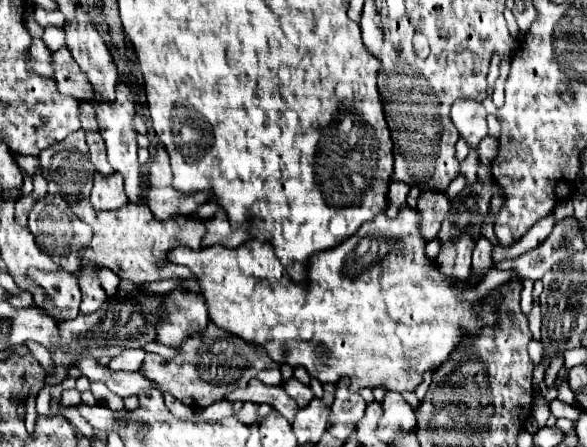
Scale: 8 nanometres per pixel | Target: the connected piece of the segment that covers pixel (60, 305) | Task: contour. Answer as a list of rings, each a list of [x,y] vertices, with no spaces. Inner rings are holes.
[[[32,269],[30,277],[34,285],[40,285],[46,291],[46,295],[50,295],[50,299],[54,301],[56,309],[46,311],[50,317],[74,319],[80,313],[78,309],[80,307],[80,287],[78,287],[76,273],[66,273],[66,271],[46,273],[46,271]]]

